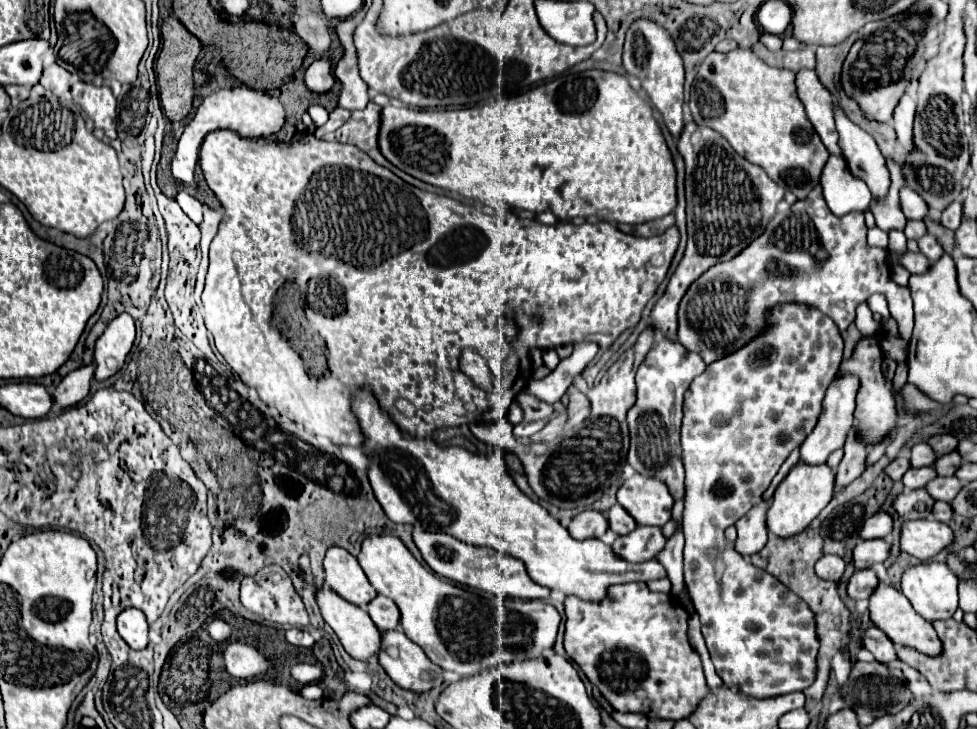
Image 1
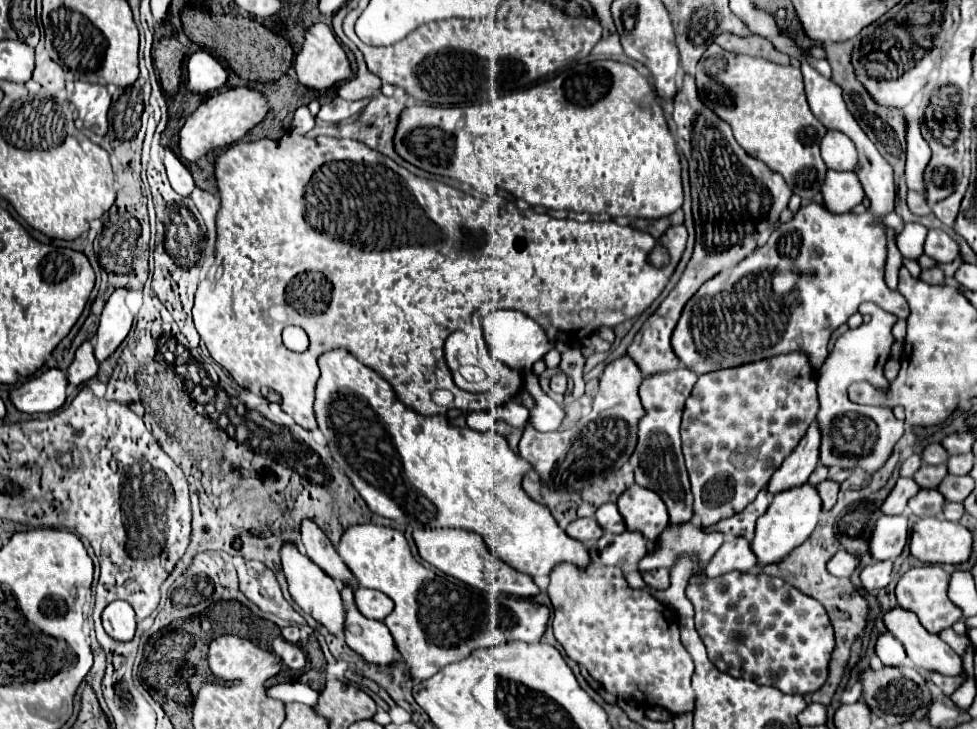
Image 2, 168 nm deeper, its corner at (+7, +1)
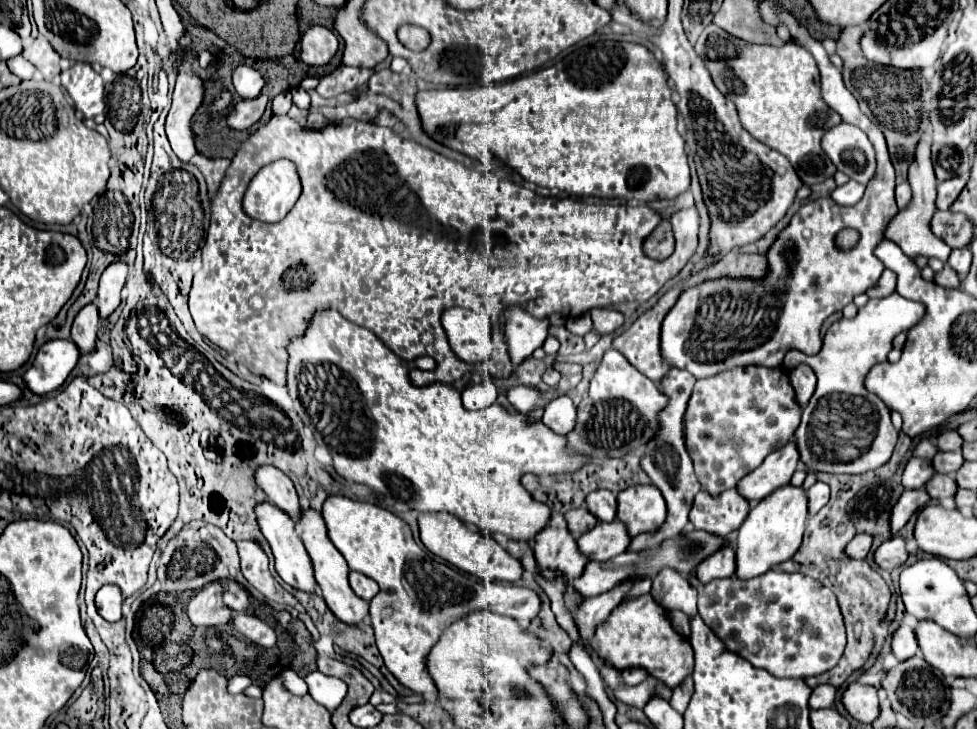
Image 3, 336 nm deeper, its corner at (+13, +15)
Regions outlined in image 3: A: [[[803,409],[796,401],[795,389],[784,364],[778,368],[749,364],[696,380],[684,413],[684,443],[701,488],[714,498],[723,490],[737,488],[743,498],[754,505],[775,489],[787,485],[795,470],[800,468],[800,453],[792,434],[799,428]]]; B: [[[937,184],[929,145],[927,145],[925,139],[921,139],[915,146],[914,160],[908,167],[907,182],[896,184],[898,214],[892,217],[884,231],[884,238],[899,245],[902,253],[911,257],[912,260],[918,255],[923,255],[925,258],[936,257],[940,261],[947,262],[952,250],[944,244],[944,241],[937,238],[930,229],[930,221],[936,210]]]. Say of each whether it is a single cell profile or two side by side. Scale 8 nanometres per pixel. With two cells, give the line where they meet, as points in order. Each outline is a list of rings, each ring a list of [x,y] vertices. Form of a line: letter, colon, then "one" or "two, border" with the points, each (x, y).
A: two, border (791, 441), (781, 448), (772, 451), (736, 487)
B: two, border (907, 181), (911, 190), (911, 198), (905, 207), (898, 211)

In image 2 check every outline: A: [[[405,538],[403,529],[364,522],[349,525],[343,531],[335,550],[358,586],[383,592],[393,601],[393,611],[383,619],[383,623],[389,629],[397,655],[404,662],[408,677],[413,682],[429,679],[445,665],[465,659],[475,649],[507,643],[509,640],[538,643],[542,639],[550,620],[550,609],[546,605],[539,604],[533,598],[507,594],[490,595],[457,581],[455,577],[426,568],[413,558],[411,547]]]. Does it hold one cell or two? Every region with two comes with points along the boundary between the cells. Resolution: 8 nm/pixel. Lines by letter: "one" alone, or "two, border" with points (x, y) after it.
A: one

